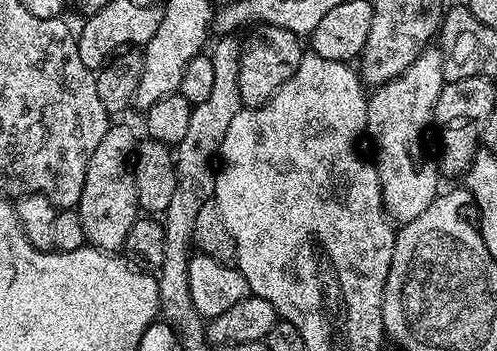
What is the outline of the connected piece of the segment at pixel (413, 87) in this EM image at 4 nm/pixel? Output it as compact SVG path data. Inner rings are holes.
M428 47L418 56L416 63L412 67L405 69L396 79L388 83L377 86L369 94L366 102L366 128L365 136L370 136L370 141L374 144L373 160L378 166L378 178L380 179L380 191L382 192L382 206L386 208L386 216L391 222L399 226L412 223L416 215L421 215L438 198L440 186L438 186L438 177L440 178L440 169L437 164L430 161L421 161L418 158L418 152L422 149L422 132L426 129L426 124L431 124L436 99L440 99L440 91L447 79L444 75L444 63L446 60L442 57L442 50L438 47Z

